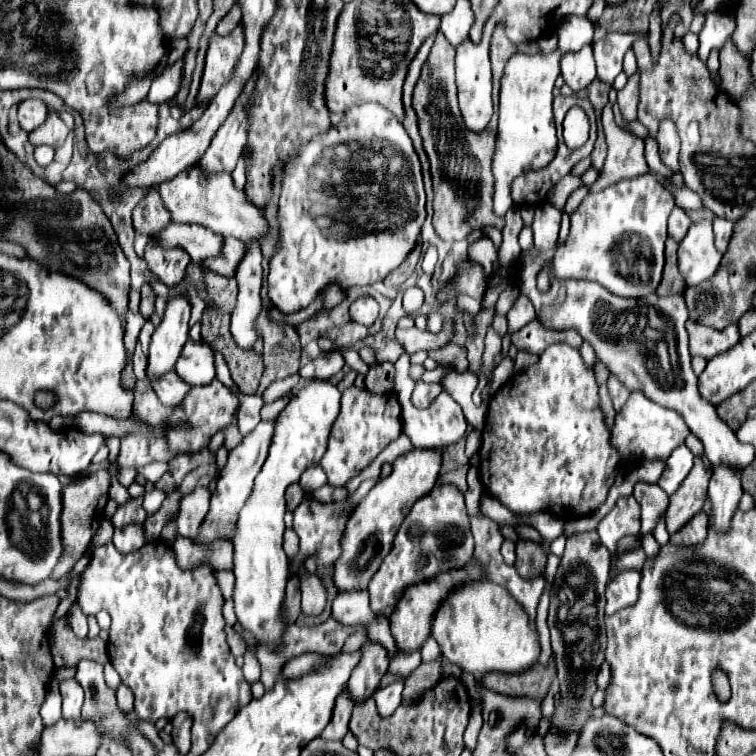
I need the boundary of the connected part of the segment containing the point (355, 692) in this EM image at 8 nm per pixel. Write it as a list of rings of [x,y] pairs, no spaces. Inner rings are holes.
[[[364,642],[360,652],[360,662],[356,664],[356,670],[352,670],[348,682],[354,702],[362,702],[364,698],[372,696],[380,684],[380,678],[388,670],[388,656],[384,654],[382,646],[376,646],[376,642]]]

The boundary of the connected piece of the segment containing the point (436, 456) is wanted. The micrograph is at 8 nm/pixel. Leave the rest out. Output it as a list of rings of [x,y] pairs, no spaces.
[[[410,450],[400,456],[392,464],[392,474],[378,480],[378,484],[370,490],[370,494],[356,506],[356,510],[348,516],[344,538],[340,538],[340,558],[334,566],[334,586],[344,590],[366,590],[368,582],[380,568],[380,562],[392,548],[392,538],[400,528],[404,516],[412,508],[414,500],[428,494],[438,478],[440,470],[440,450]]]

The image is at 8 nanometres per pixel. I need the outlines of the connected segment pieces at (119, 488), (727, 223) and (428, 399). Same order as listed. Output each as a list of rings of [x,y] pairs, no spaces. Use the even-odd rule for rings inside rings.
[[[110,468],[110,474],[112,474],[112,484],[110,484],[110,498],[114,498],[118,504],[124,504],[124,502],[128,502],[132,496],[128,494],[128,488],[124,488],[118,480],[116,480],[116,474],[114,474],[114,470]]]
[[[714,218],[714,236],[716,236],[716,248],[718,252],[726,252],[730,236],[732,236],[732,228],[734,222],[732,220],[724,220],[724,218]]]
[[[418,382],[416,388],[414,388],[414,394],[412,394],[412,402],[414,402],[414,406],[418,406],[418,408],[430,406],[430,404],[436,400],[436,394],[440,394],[442,390],[444,390],[442,382],[434,382],[434,384]]]

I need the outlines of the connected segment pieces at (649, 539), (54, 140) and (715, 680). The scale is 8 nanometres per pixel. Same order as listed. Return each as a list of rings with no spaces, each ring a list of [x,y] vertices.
[[[646,534],[646,536],[644,536],[644,542],[642,542],[642,550],[646,552],[646,556],[648,556],[648,558],[652,558],[652,556],[656,556],[656,554],[658,554],[660,544],[656,542],[656,538],[654,538],[652,534]]]
[[[48,112],[48,118],[44,120],[44,124],[30,132],[30,142],[32,142],[34,146],[48,144],[48,146],[52,146],[52,148],[58,148],[58,146],[64,144],[68,132],[70,132],[70,130],[68,130],[68,126],[62,122],[60,114],[58,114],[58,112]]]
[[[714,670],[714,672],[712,672],[712,686],[714,686],[716,696],[718,696],[720,700],[724,700],[724,694],[726,694],[724,682],[728,682],[728,676],[726,676],[722,670]]]

